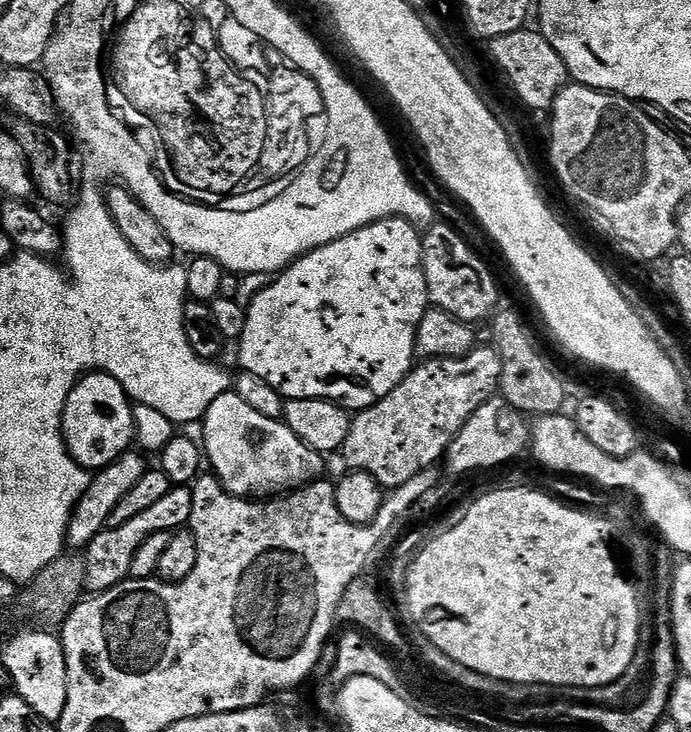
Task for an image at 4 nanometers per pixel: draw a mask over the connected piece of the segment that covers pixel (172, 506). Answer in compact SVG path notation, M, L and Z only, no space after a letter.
M174 486L165 497L157 503L151 504L142 514L137 514L135 518L130 518L117 528L105 528L90 542L84 556L86 566L85 589L89 593L105 592L114 586L118 586L130 577L130 562L134 562L134 554L138 554L138 546L150 538L150 534L159 532L175 532L183 529L191 521L192 511L194 510L194 498L192 497L191 487Z

